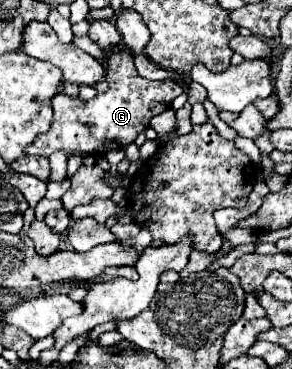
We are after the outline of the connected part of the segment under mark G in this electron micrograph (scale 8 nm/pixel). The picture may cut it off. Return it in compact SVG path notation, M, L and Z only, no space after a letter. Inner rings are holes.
M120 51L120 53L110 53L108 55L108 65L106 65L106 77L108 81L108 91L98 93L90 101L80 101L72 99L64 93L58 93L52 97L52 109L54 109L54 121L48 133L36 137L36 141L28 147L28 155L44 155L48 157L50 153L62 149L66 153L96 153L104 155L110 149L124 149L128 143L132 143L138 133L146 131L150 125L150 119L164 109L170 107L172 99L182 93L182 87L172 81L150 81L138 75L134 67L134 57L130 51ZM86 123L92 127L92 131L86 127Z

